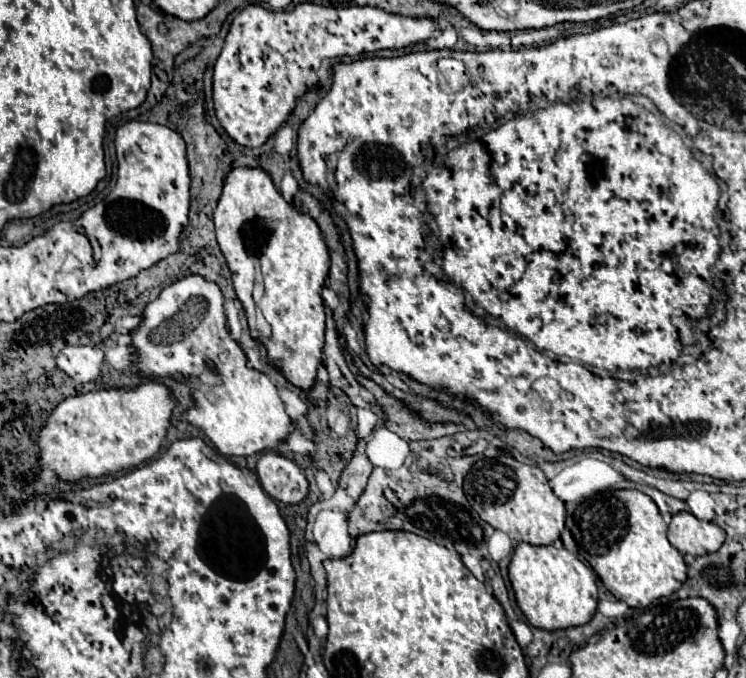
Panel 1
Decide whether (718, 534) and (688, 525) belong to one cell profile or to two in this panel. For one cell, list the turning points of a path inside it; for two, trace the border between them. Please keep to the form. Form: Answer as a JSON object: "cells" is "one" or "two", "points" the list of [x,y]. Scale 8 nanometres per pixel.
{"cells":"one","points":[[712,538],[695,541]]}

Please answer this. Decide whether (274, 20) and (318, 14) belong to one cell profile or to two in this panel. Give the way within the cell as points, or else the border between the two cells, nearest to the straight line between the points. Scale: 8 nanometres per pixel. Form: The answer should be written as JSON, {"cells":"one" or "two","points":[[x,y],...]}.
{"cells":"one","points":[[281,17]]}

